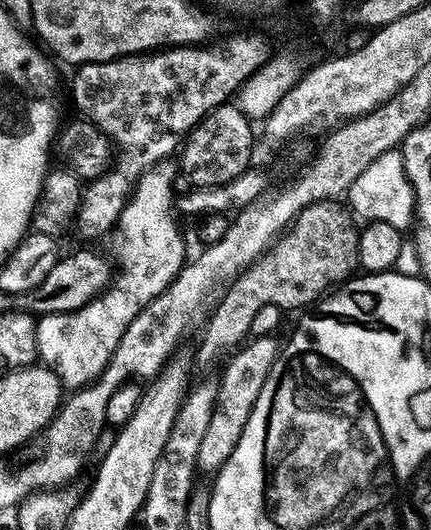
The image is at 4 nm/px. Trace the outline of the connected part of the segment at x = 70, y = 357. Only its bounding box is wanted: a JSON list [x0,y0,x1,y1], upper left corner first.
[37,161,187,389]

